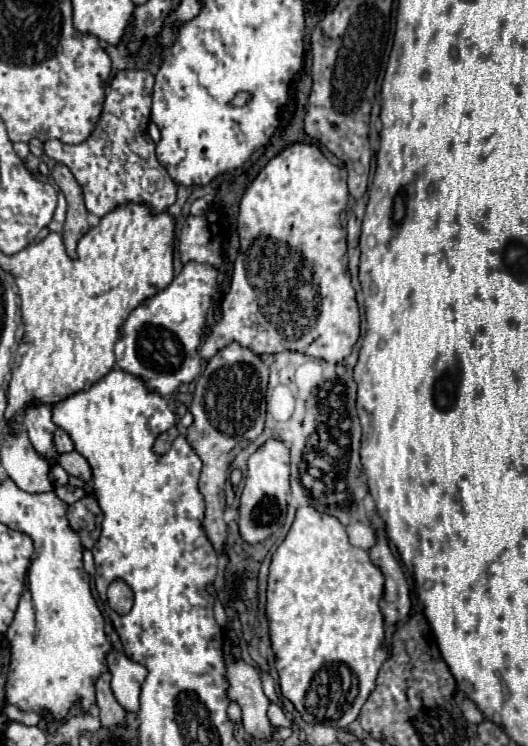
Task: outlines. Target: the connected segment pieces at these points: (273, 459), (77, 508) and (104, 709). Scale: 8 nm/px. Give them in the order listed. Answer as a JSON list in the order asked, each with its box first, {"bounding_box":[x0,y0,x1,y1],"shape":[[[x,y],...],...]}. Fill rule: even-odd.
[{"bounding_box":[238,440,290,544],"shape":[[[268,440],[248,458],[248,476],[238,508],[238,530],[244,542],[248,544],[264,542],[282,528],[286,520],[288,490],[290,490],[290,450],[280,440]]]},{"bounding_box":[68,496,102,550],"shape":[[[84,496],[82,500],[68,506],[68,522],[72,530],[78,530],[82,538],[82,546],[86,550],[92,550],[98,536],[100,536],[100,524],[102,524],[102,510],[94,496]]]},{"bounding_box":[96,674,126,726],"shape":[[[102,674],[96,680],[96,708],[102,720],[102,726],[114,726],[126,722],[126,712],[114,698],[110,690],[110,674]]]}]

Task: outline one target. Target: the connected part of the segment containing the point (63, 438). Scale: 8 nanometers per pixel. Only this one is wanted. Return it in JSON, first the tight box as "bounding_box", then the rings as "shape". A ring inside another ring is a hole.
{"bounding_box":[54,428,74,454],"shape":[[[56,428],[56,432],[54,432],[54,450],[56,450],[58,454],[62,454],[62,452],[72,452],[72,450],[74,450],[74,444],[72,444],[70,436],[68,436],[62,428]]]}

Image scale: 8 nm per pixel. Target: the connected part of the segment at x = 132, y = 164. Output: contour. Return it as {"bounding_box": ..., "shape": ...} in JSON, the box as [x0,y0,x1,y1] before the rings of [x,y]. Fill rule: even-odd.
{"bounding_box":[44,70,176,216],"shape":[[[122,70],[110,84],[110,92],[104,100],[104,112],[92,136],[76,146],[62,144],[60,140],[46,140],[44,152],[60,164],[66,164],[76,176],[78,184],[84,190],[84,200],[88,212],[96,216],[108,214],[112,208],[124,202],[144,202],[152,208],[154,214],[164,212],[170,204],[176,202],[176,182],[168,176],[162,164],[156,160],[154,142],[148,134],[150,122],[150,104],[152,104],[152,86],[154,76],[146,70]],[[146,168],[156,168],[166,178],[166,188],[160,192],[144,192],[140,188],[140,178]]]}

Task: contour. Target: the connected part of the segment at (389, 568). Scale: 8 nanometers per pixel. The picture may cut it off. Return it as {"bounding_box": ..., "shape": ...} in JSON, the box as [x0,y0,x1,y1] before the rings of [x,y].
{"bounding_box":[368,530,410,624],"shape":[[[384,530],[376,532],[376,544],[368,550],[372,562],[382,570],[386,582],[384,582],[384,596],[380,600],[380,610],[384,618],[392,624],[406,620],[410,612],[410,590],[406,576],[394,558],[392,550],[388,548],[388,540]]]}

